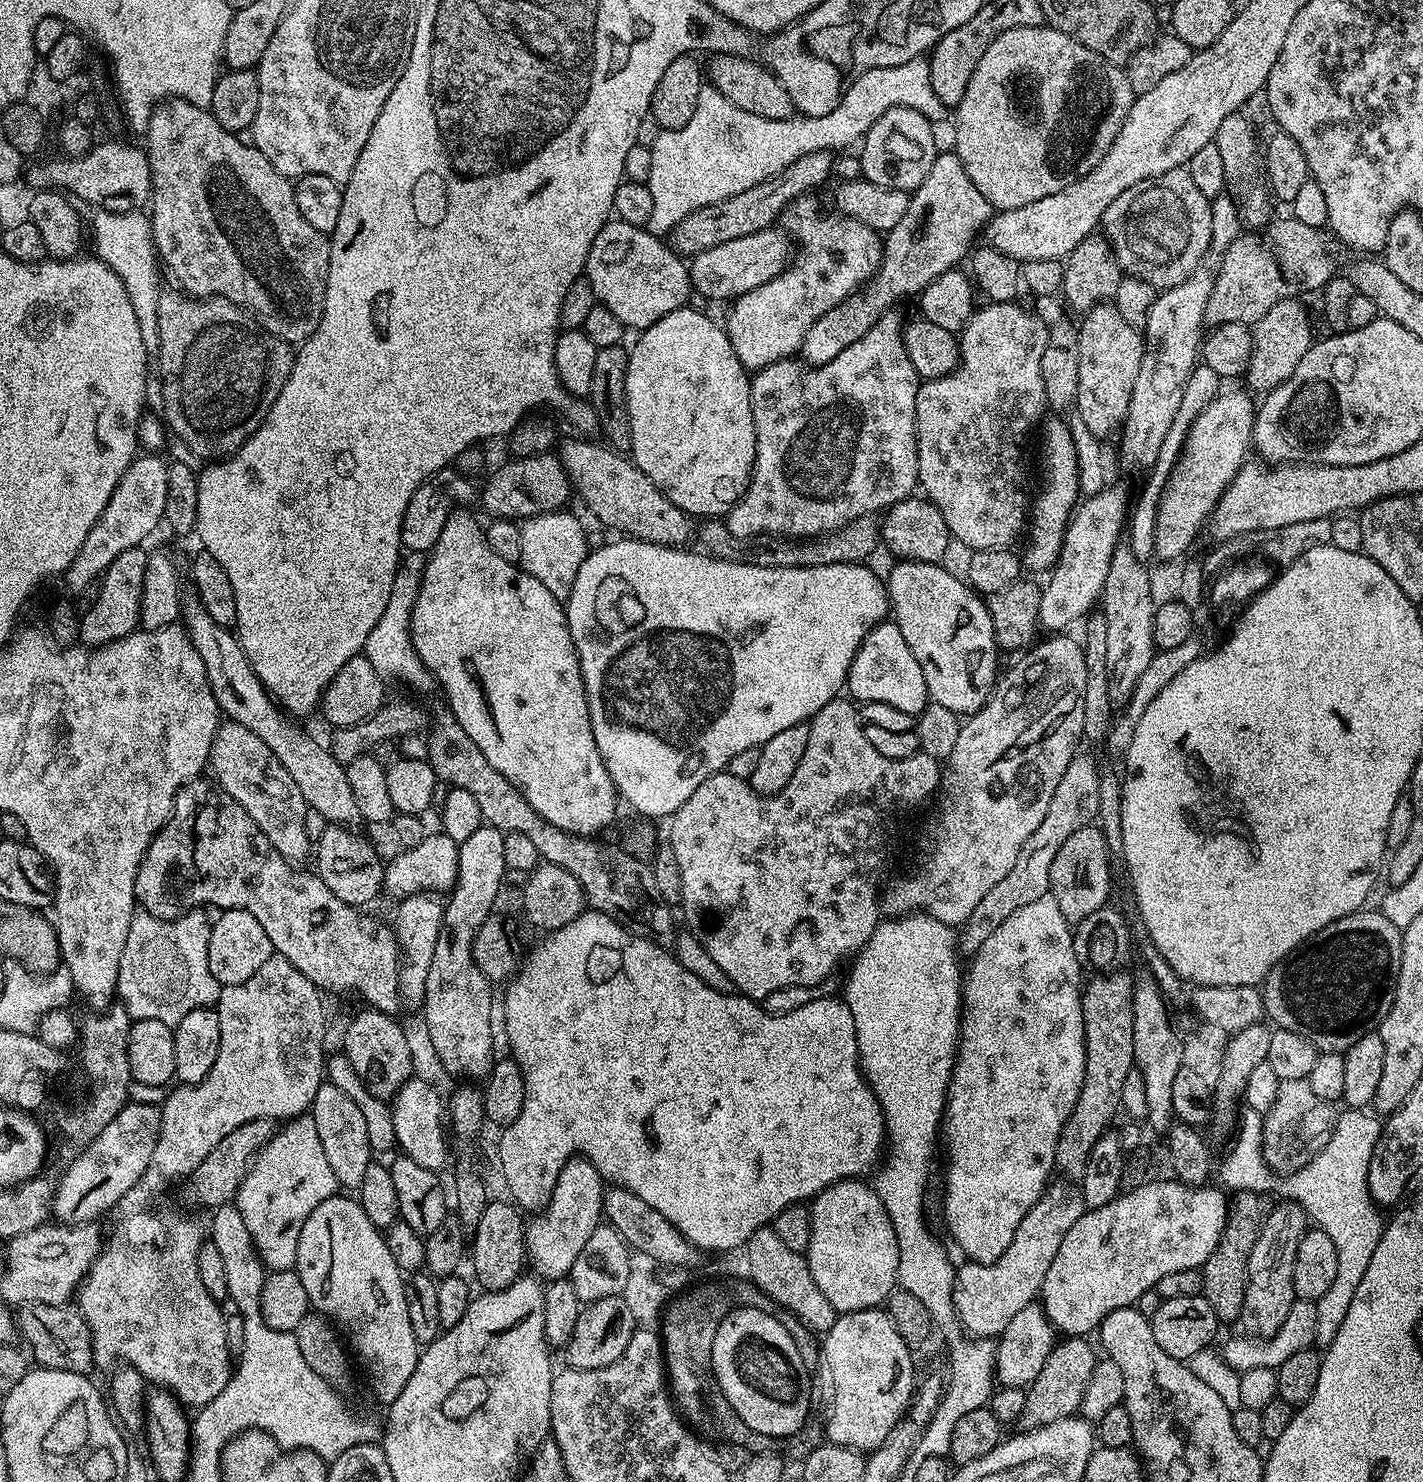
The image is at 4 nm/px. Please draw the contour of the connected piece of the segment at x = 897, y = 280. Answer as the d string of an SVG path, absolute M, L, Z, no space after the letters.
M941 151L933 166L927 171L926 178L922 179L921 184L909 195L906 214L902 214L898 226L891 228L883 237L878 271L858 291L847 296L842 302L838 302L838 306L834 306L834 310L826 310L826 314L818 317L814 326L810 326L810 330L806 330L806 338L799 350L803 363L821 365L838 358L838 354L842 354L842 350L846 350L846 346L854 346L854 342L858 342L858 338L862 338L862 334L869 332L877 321L884 317L884 313L896 305L894 303L898 300L902 300L906 296L913 295L912 297L915 297L923 292L926 286L930 286L930 282L934 282L934 278L953 271L957 266L960 266L963 260L965 263L966 257L973 251L974 245L977 243L977 241L975 242L976 235L979 232L981 235L985 231L988 221L992 219L993 215L994 209L991 202L982 198L982 190L978 190L978 186L974 186L974 182L970 182L970 174L966 174L955 151Z

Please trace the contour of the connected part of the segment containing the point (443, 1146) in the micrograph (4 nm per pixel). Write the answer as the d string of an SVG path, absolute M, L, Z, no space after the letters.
M407 1080L396 1093L390 1107L399 1151L414 1158L414 1162L418 1162L420 1166L426 1166L432 1172L439 1173L440 1167L450 1160L449 1137L446 1135L446 1104L442 1096L440 1100L439 1090L428 1080Z

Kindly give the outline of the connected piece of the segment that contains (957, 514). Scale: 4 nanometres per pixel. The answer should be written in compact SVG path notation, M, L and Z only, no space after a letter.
M1009 302L1006 304L985 303L985 308L977 307L968 325L958 336L958 360L953 372L946 376L939 376L933 380L924 380L918 390L916 399L916 445L918 446L918 484L923 495L938 506L942 518L946 518L946 526L952 531L953 541L962 543L972 552L982 550L998 550L999 548L1011 549L1012 543L1021 536L1026 528L1026 521L1030 516L1030 496L1028 500L1028 439L1032 431L1037 431L1042 417L1046 412L1044 399L1044 387L1042 386L1042 354L1046 351L1046 338L1048 337L1049 325L1043 324L1032 312L1019 308L1019 303Z

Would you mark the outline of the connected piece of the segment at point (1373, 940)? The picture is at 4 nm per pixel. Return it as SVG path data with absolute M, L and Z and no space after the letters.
M1361 910L1330 922L1318 934L1306 938L1293 952L1286 954L1264 979L1264 1011L1276 1028L1294 1030L1302 1038L1310 1038L1317 1053L1343 1054L1358 1038L1377 1031L1386 1014L1392 1009L1396 979L1402 962L1402 929L1394 926L1379 910Z

